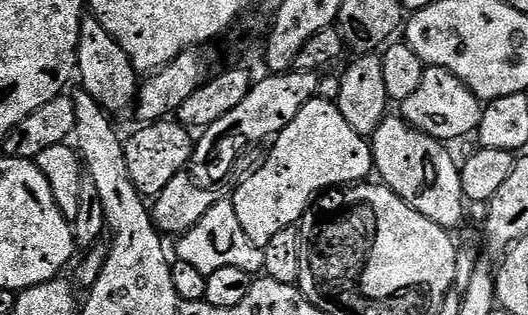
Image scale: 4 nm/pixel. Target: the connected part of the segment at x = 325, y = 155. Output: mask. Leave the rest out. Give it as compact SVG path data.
M332 100L308 101L304 110L278 133L273 144L274 149L266 156L266 165L256 169L232 195L240 227L261 249L280 230L295 227L319 194L365 181L369 177L366 175L374 172L369 139L344 122L344 114L340 114L337 103Z

